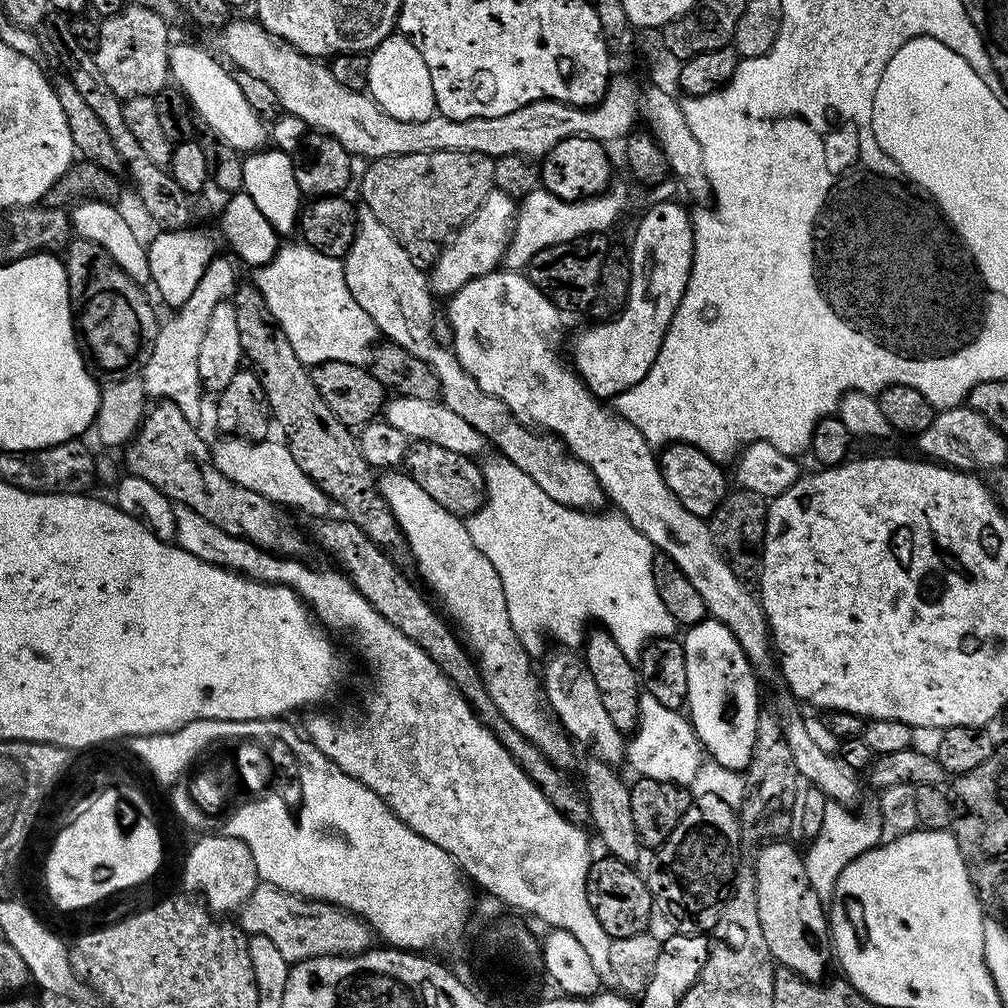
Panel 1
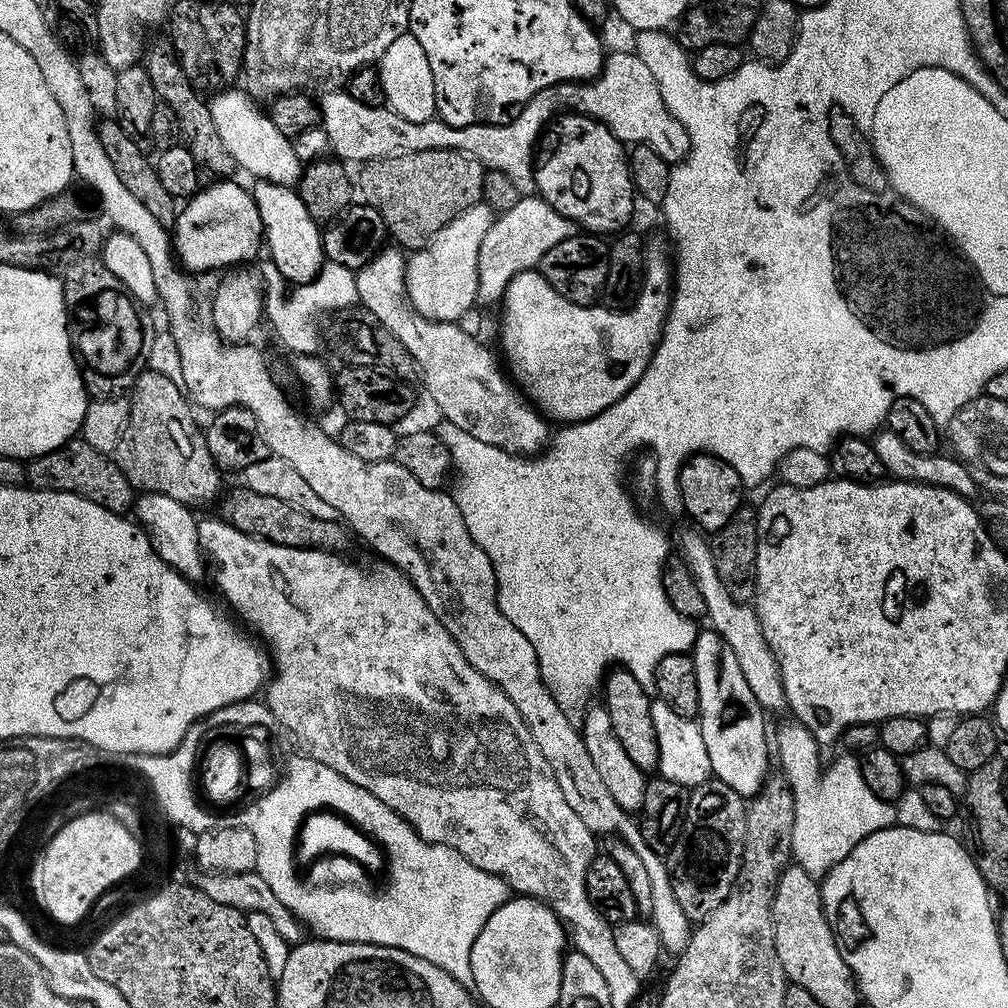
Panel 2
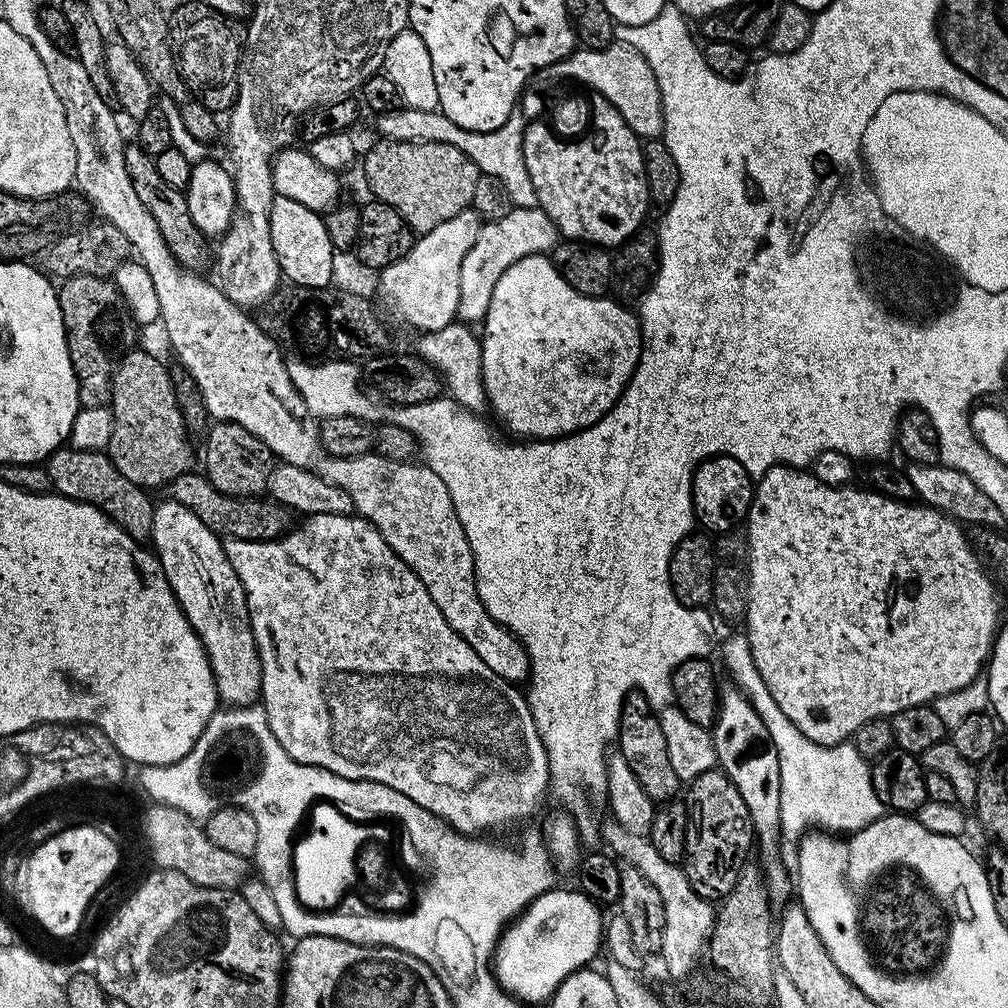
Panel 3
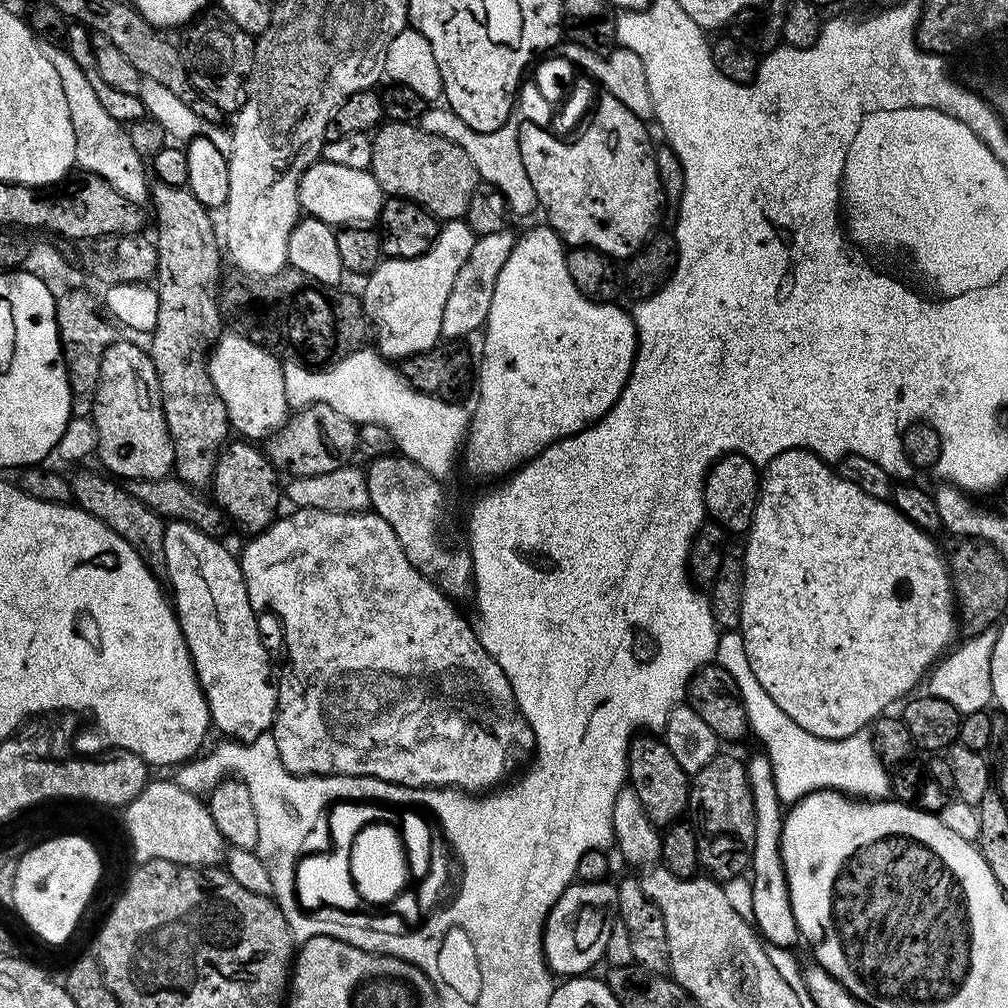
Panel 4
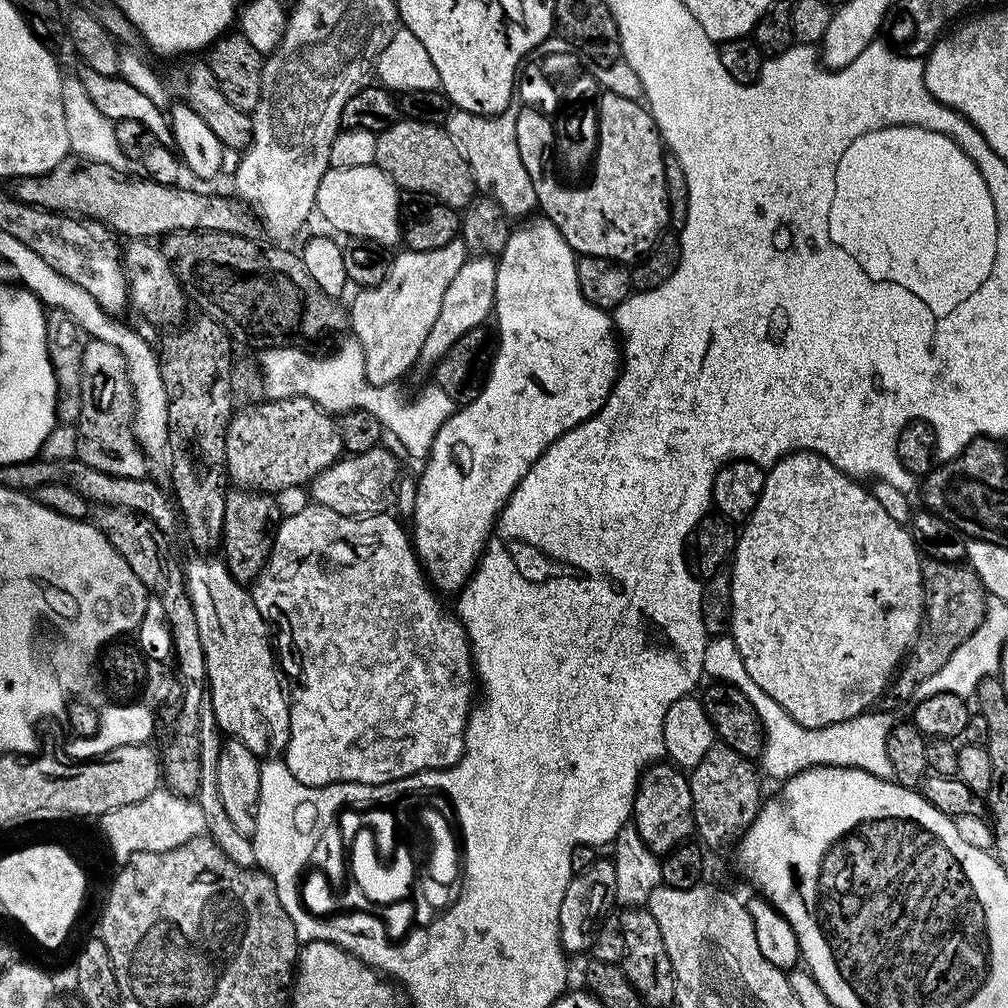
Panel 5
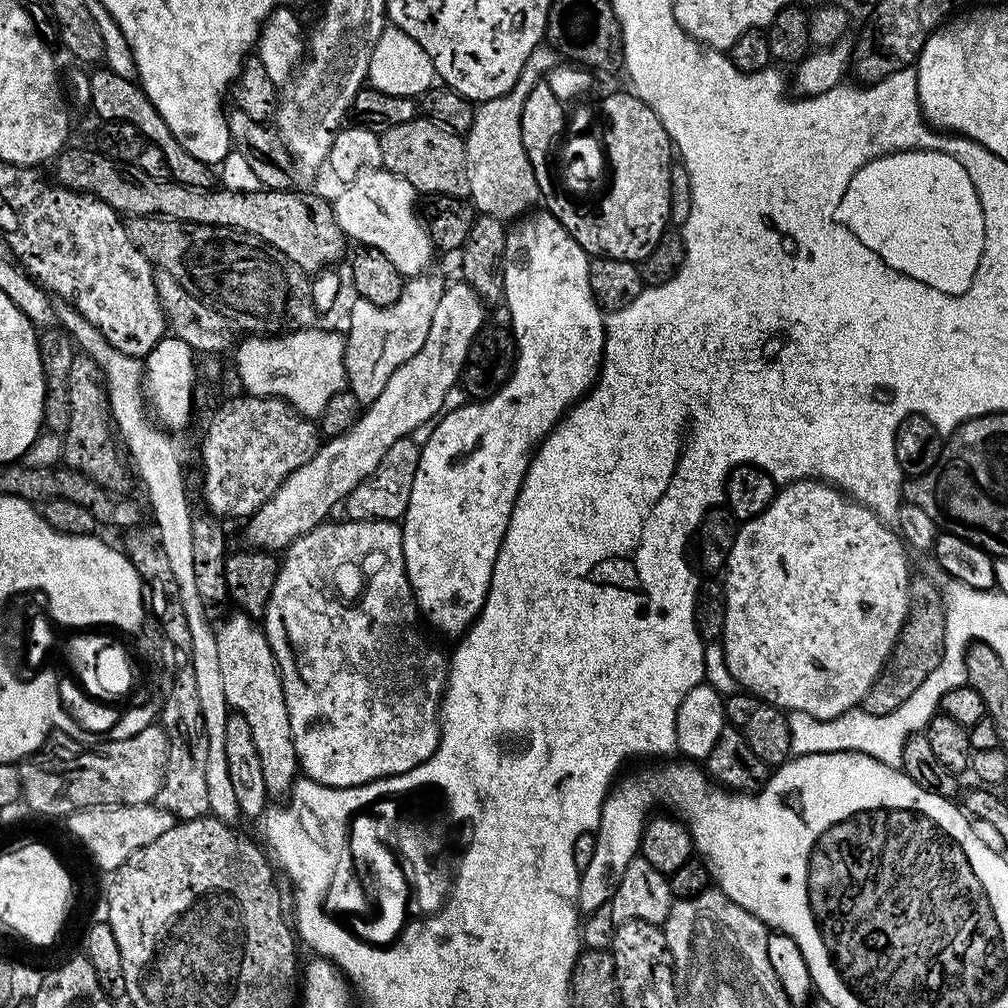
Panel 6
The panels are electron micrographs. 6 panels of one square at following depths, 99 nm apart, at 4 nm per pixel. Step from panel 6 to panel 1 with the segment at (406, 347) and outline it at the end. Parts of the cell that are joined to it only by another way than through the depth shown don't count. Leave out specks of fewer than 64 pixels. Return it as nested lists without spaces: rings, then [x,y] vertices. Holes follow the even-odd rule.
[[[493,191],[486,194],[482,206],[464,225],[452,233],[450,239],[441,247],[440,257],[430,269],[430,287],[437,297],[451,298],[466,282],[479,276],[497,271],[508,248],[508,238],[512,235],[512,225],[516,218],[517,201],[506,194]]]

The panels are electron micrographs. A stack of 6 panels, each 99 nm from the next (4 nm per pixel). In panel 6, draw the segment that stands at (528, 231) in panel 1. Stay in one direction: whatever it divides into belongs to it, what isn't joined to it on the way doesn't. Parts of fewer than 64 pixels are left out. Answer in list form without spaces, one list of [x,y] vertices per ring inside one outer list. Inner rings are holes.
[[[457,282],[445,287],[442,298],[438,298],[438,307],[430,321],[430,334],[426,334],[422,350],[390,374],[390,382],[386,382],[382,394],[363,409],[349,432],[325,439],[314,458],[310,458],[306,466],[298,466],[274,495],[253,516],[247,517],[248,540],[253,549],[287,549],[299,536],[325,523],[331,517],[328,515],[332,507],[347,500],[354,486],[378,468],[378,462],[382,462],[386,450],[390,450],[394,442],[409,439],[416,434],[412,432],[441,415],[448,391],[455,384],[457,387],[461,379],[470,346],[480,329],[485,327],[484,311],[484,301],[470,285]]]

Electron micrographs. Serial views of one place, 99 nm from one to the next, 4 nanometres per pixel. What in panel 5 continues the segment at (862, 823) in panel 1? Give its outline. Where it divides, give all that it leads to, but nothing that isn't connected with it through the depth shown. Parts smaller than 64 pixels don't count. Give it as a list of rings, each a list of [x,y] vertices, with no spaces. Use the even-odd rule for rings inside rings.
[[[728,634],[713,636],[709,639],[704,655],[704,676],[708,678],[713,676],[716,679],[713,681],[723,682],[725,685],[736,688],[742,694],[746,694],[750,706],[754,706],[764,727],[763,771],[767,775],[769,772],[776,782],[783,782],[789,776],[796,776],[806,771],[807,768],[825,768],[826,766],[857,768],[866,770],[883,780],[892,779],[888,735],[894,720],[886,713],[869,710],[846,722],[834,722],[830,726],[821,728],[802,726],[794,722],[794,718],[790,718],[790,714],[786,714],[786,710],[782,710],[782,706],[778,706],[778,702],[774,702],[774,698],[770,698],[770,694],[766,694],[766,690],[762,690],[762,686],[754,682],[754,678],[750,678],[750,674],[746,674],[746,666],[742,666],[742,654],[738,654],[736,643]]]

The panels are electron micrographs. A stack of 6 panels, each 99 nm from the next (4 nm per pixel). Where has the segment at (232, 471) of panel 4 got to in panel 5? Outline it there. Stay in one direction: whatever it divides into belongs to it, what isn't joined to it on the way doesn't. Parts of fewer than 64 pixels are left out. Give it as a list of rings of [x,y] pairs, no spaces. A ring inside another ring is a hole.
[[[232,490],[226,498],[226,522],[222,541],[222,559],[230,574],[245,586],[260,577],[260,571],[272,553],[276,541],[276,527],[282,519],[280,504],[275,495],[251,490]]]

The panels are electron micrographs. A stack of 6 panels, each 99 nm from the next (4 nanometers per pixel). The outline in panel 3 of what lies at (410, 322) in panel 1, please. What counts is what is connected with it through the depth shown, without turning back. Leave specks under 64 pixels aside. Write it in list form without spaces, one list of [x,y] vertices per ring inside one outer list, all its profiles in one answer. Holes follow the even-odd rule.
[[[453,322],[442,330],[423,333],[419,339],[415,351],[420,359],[425,360],[430,367],[440,373],[447,395],[460,407],[467,408],[469,412],[483,413],[488,403],[488,396],[484,392],[480,340],[472,332],[471,327],[464,322]]]

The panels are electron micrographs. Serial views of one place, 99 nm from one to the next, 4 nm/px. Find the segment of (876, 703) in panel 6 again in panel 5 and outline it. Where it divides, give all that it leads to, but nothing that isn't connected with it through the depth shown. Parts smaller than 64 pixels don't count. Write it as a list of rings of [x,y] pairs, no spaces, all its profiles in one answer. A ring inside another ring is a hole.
[[[925,557],[921,561],[925,611],[917,640],[890,685],[890,694],[898,700],[912,700],[918,686],[945,666],[961,642],[981,625],[985,618],[988,595],[975,571],[964,564]]]

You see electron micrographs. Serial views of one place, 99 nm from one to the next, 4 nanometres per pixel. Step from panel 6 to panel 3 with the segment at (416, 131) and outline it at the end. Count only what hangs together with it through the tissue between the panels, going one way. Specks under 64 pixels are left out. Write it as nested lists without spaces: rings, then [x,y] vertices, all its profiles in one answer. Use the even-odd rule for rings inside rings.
[[[380,138],[377,141],[365,156],[363,153],[364,180],[372,191],[371,195],[383,204],[394,206],[394,210],[398,210],[398,214],[402,214],[404,221],[411,226],[413,233],[423,234],[434,230],[434,226],[442,226],[442,222],[454,218],[454,214],[462,214],[472,208],[474,189],[478,187],[478,178],[482,173],[470,157],[462,154],[462,150],[458,150],[458,146],[442,142],[415,144],[387,138]]]

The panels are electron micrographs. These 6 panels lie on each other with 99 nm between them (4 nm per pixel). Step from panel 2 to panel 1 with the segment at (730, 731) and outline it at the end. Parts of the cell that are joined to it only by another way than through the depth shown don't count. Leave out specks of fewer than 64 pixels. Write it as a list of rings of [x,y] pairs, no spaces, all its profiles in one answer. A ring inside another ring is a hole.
[[[705,618],[699,624],[693,624],[682,636],[684,653],[686,654],[686,686],[688,687],[687,715],[692,721],[692,728],[700,740],[703,751],[708,752],[724,768],[732,772],[743,773],[752,760],[752,751],[756,741],[756,727],[762,711],[760,692],[756,689],[758,677],[750,666],[742,646],[738,646],[738,638],[730,634],[730,630],[722,622]]]

